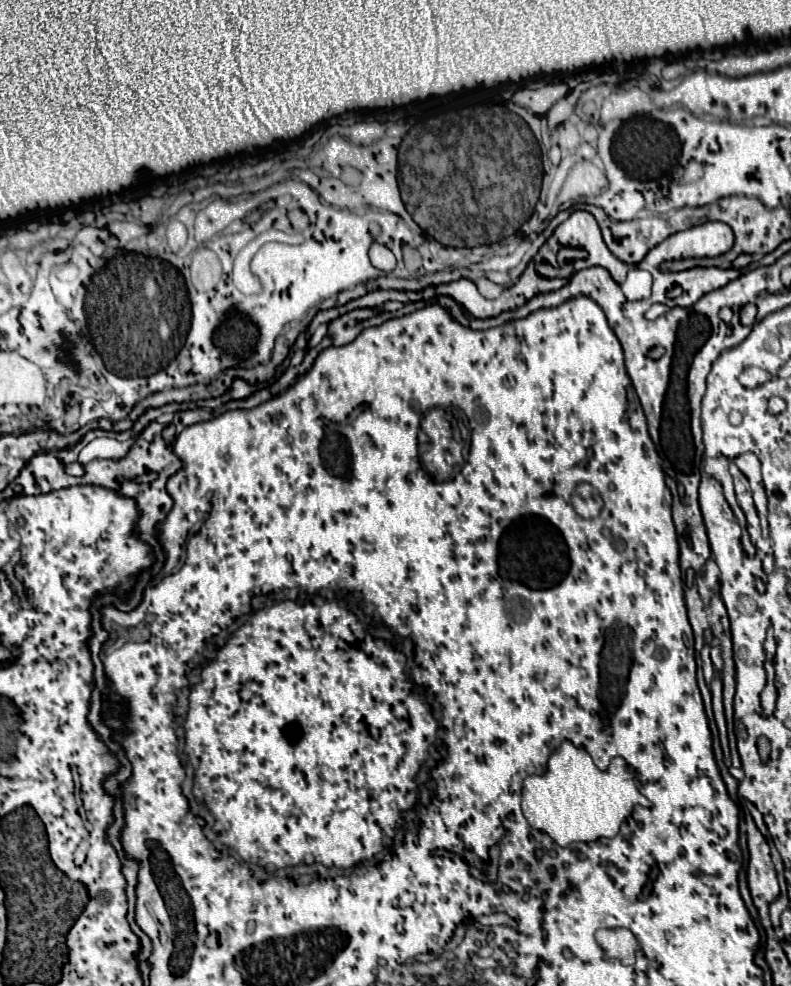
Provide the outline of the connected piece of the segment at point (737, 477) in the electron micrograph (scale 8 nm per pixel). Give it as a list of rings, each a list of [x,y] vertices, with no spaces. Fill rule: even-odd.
[[[730,465],[730,473],[732,473],[732,477],[734,477],[734,485],[736,485],[736,493],[748,493],[750,491],[750,487],[748,487],[748,481],[746,481],[746,477],[740,473],[740,469],[736,467],[736,465]]]

